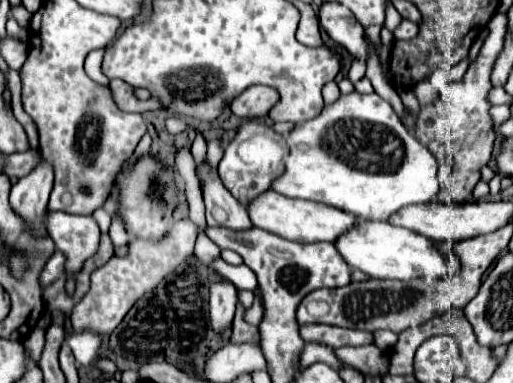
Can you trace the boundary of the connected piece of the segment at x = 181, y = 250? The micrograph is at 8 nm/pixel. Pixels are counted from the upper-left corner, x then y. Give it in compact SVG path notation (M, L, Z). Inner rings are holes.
M182 218L174 222L166 240L162 242L148 242L148 240L132 240L128 244L126 256L112 256L104 266L96 268L90 276L92 286L88 294L72 308L70 322L78 330L94 328L96 332L110 334L126 316L138 298L146 292L152 292L170 272L176 272L194 252L194 244L198 238L198 226L190 218Z

